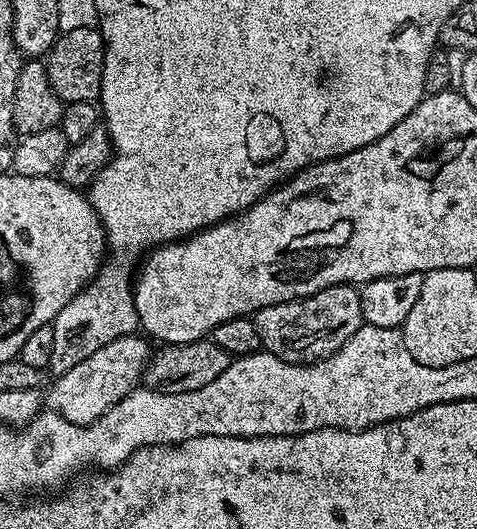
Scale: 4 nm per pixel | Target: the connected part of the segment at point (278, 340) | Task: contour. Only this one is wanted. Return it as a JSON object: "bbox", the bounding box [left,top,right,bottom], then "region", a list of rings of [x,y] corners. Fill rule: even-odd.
{"bbox":[252,284,364,366],"region":[[[350,284],[324,288],[311,298],[265,306],[252,317],[262,350],[285,362],[295,362],[298,366],[307,366],[309,362],[332,356],[348,344],[348,336],[356,336],[358,329],[364,325],[360,293]]]}

